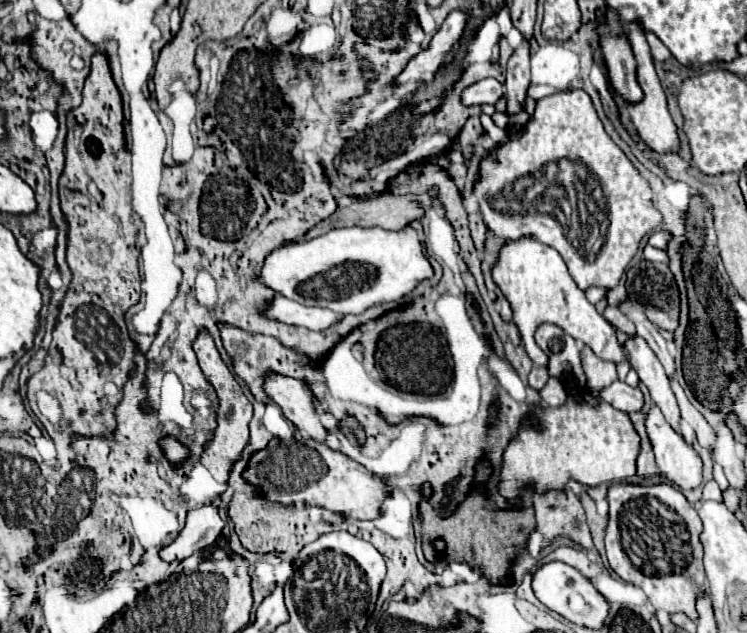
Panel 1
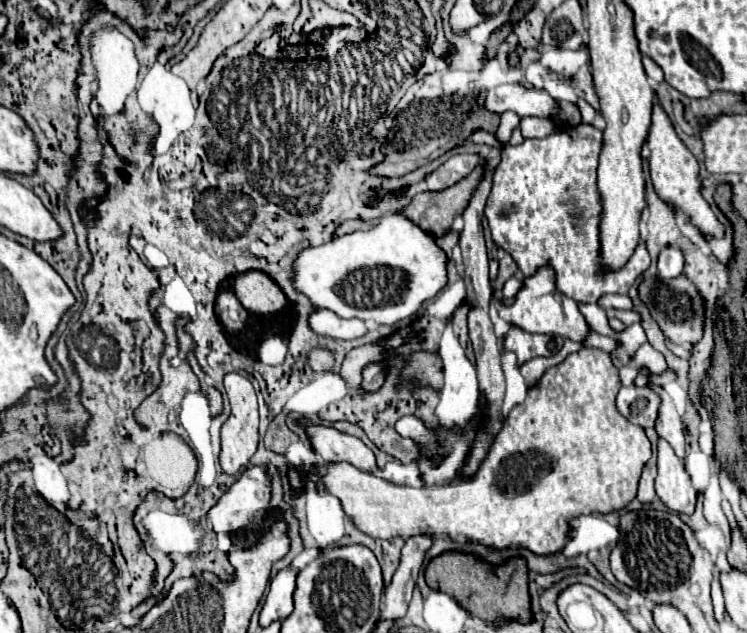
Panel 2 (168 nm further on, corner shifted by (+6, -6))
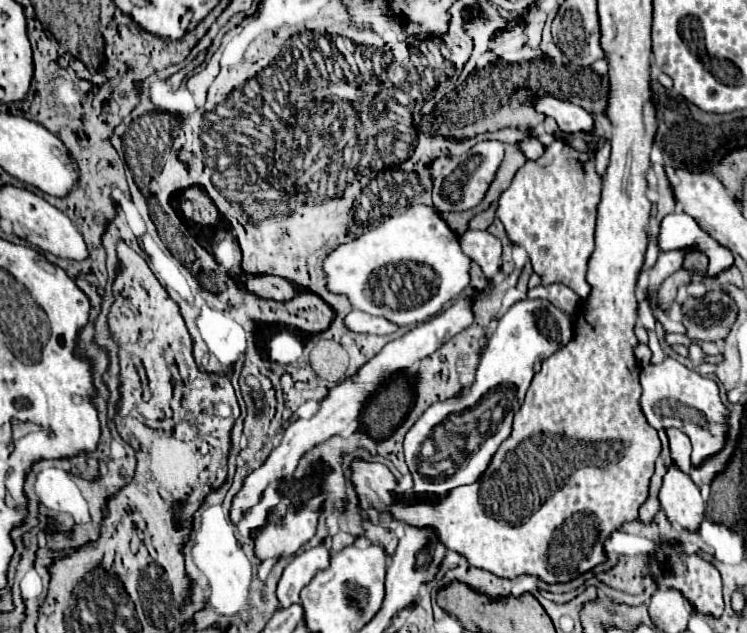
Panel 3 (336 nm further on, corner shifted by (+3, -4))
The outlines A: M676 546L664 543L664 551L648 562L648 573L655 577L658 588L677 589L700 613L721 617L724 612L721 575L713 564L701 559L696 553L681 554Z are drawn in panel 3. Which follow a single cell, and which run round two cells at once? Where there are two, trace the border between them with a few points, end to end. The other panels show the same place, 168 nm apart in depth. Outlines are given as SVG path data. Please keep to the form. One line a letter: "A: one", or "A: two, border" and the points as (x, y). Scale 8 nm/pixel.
A: one

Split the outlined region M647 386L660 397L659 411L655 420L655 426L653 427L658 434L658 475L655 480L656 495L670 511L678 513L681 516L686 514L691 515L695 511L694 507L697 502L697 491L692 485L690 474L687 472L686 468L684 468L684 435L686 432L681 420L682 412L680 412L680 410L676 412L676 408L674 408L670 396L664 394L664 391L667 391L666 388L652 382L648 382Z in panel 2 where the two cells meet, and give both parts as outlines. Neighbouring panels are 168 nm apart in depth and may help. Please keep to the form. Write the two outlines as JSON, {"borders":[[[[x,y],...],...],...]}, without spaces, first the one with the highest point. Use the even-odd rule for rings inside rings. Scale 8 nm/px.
{"borders":[[[[648,382],[647,386],[660,397],[659,411],[653,428],[655,428],[658,437],[666,440],[673,448],[673,452],[680,459],[683,459],[685,455],[684,435],[686,432],[681,420],[682,412],[680,410],[676,412],[670,396],[664,394],[664,391],[667,391],[666,388],[652,382]]],[[[658,437],[658,471],[655,480],[655,492],[665,506],[681,516],[694,513],[697,491],[687,472],[683,459],[673,452],[670,444]]]]}

